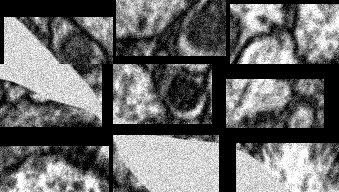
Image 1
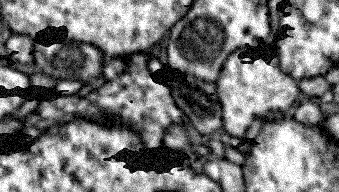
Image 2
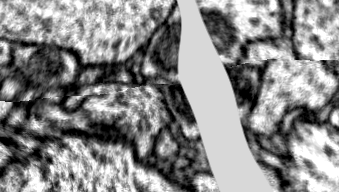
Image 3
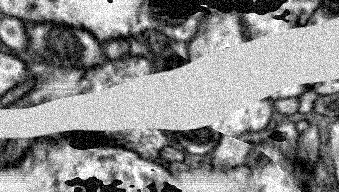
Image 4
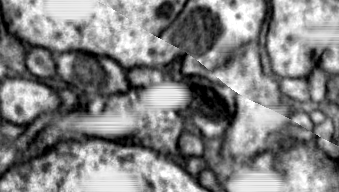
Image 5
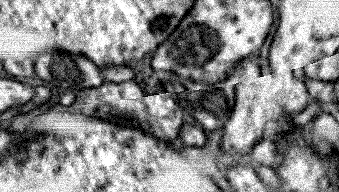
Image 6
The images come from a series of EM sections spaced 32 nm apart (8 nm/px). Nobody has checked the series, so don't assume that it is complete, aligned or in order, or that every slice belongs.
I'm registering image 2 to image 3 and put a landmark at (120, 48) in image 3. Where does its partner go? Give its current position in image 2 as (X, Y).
(141, 37)

